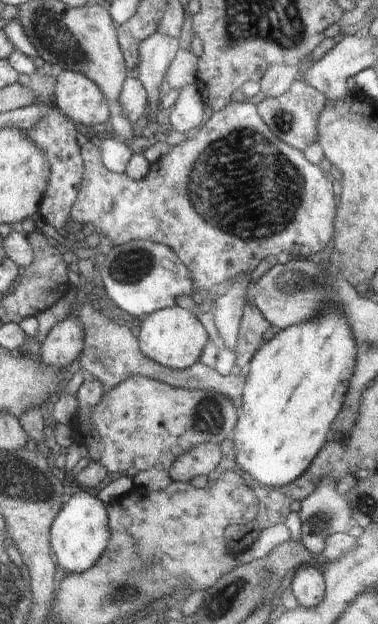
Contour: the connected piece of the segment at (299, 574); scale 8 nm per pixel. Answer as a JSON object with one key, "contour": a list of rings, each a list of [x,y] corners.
{"contour":[[[310,565],[299,566],[293,574],[290,588],[299,605],[305,608],[319,606],[326,592],[322,569]]]}

